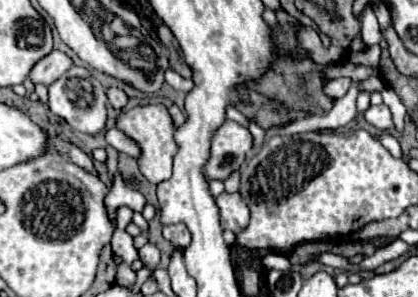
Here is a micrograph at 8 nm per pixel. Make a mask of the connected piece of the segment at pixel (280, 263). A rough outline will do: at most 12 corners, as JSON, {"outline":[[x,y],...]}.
{"outline":[[270,251],[263,264],[268,269],[290,270],[288,257]]}

